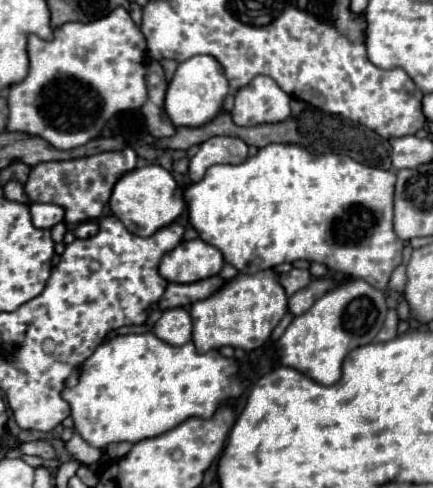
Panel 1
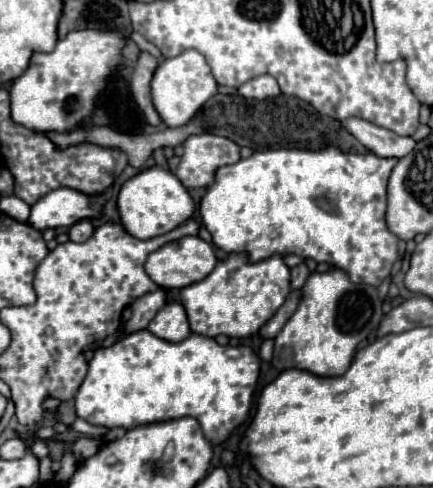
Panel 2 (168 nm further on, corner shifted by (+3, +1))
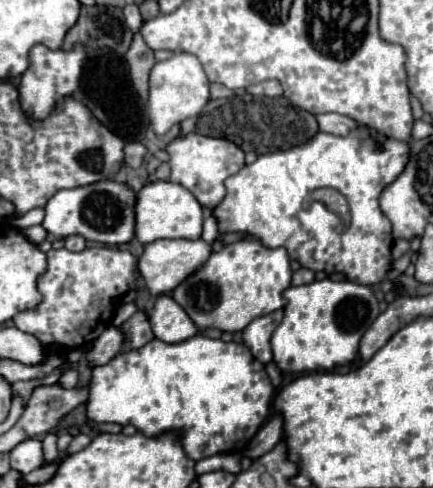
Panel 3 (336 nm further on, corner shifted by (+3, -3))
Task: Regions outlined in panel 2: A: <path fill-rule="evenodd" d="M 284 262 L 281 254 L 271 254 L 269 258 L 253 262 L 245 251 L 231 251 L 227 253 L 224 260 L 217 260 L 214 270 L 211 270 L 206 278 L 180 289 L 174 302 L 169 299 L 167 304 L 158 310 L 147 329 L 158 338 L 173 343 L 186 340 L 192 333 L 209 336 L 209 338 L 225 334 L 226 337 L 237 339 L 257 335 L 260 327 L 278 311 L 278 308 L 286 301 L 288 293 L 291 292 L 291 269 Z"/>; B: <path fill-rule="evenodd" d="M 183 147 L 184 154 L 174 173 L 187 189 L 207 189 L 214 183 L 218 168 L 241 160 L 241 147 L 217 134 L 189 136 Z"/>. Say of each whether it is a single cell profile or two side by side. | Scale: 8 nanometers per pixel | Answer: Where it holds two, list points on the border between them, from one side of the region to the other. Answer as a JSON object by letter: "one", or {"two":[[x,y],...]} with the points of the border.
{"A":{"two":[[177,298],[185,310],[188,325],[192,332]]},"B":"one"}

